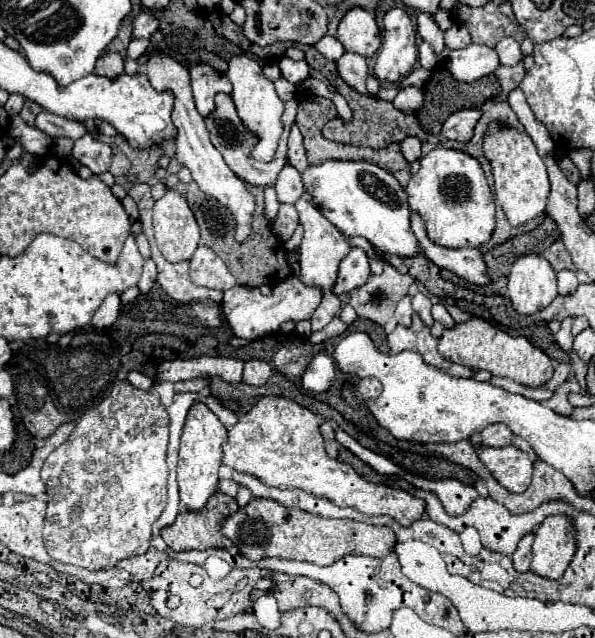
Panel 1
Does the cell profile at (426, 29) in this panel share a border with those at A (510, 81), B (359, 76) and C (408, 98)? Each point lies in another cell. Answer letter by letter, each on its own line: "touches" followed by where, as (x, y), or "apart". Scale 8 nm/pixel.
A: apart
B: apart
C: apart

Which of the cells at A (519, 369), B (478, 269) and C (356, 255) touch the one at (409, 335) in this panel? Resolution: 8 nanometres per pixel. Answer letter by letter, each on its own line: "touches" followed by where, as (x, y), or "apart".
A: touches (451, 360)
B: apart
C: apart

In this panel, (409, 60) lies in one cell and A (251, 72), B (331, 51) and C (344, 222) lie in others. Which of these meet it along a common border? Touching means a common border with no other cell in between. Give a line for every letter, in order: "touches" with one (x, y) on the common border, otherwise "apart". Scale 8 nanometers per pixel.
A: apart
B: apart
C: apart

